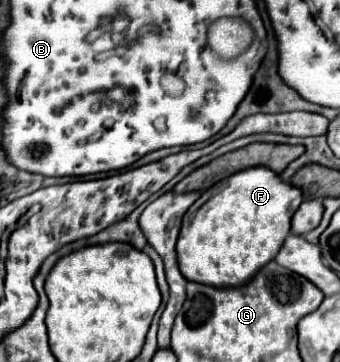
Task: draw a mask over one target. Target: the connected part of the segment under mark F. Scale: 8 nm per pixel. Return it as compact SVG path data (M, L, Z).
M263 167L239 171L223 183L227 185L207 199L181 227L177 259L181 273L189 281L213 287L239 287L277 255L291 231L291 217L303 195L301 189Z

